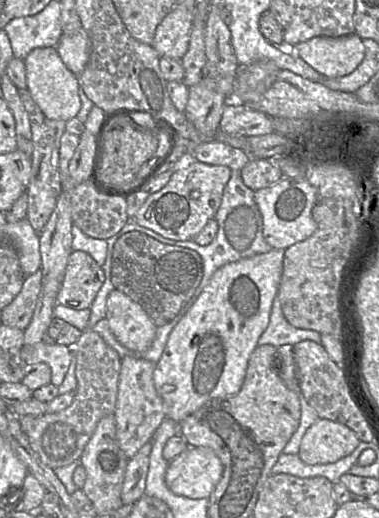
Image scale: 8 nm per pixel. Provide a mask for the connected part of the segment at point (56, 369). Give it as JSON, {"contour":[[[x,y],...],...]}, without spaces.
{"contour":[[[41,341],[34,345],[24,345],[20,359],[26,365],[45,363],[51,369],[51,383],[56,387],[62,384],[73,357],[72,348],[56,343]]]}

